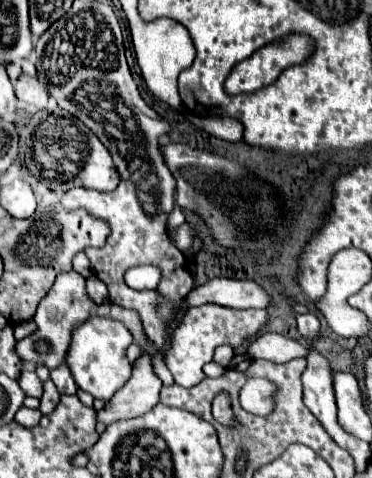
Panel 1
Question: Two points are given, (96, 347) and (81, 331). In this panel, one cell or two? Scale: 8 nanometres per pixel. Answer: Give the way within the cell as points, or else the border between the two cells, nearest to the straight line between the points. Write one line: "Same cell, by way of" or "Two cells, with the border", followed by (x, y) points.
Same cell, by way of (91, 337)

